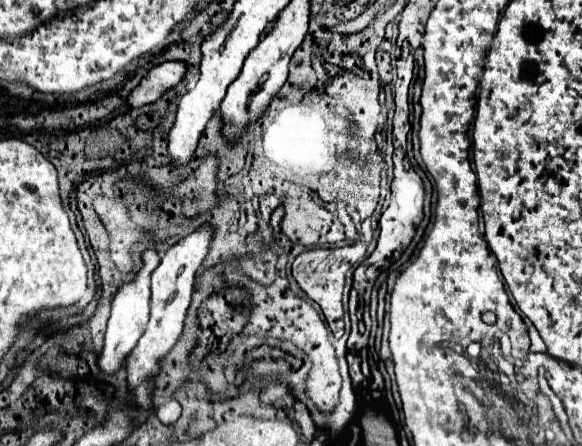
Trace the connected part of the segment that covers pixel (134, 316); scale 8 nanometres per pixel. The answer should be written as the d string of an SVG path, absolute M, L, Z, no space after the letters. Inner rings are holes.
M145 249L141 253L141 269L135 273L131 281L123 283L113 297L111 317L109 317L107 333L105 333L105 347L99 357L99 367L105 373L115 373L125 361L125 357L131 353L131 349L137 345L141 333L145 333L147 319L149 319L149 279L151 279L151 271L159 265L159 261L161 257L155 249Z

